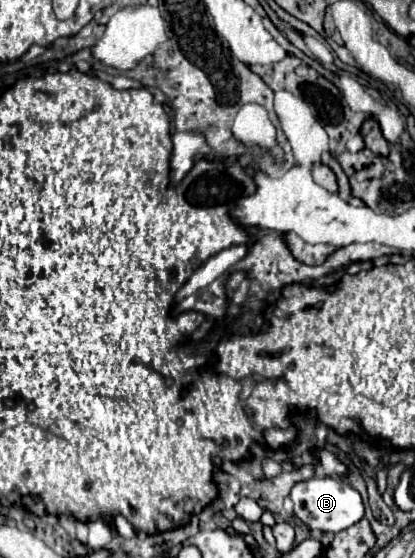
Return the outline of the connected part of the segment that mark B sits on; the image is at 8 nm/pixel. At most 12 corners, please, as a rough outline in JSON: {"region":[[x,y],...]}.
{"region":[[339,478],[293,486],[295,516],[341,532],[365,516],[361,494]]}

